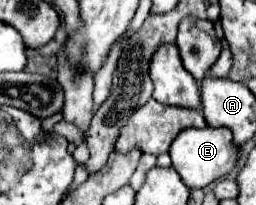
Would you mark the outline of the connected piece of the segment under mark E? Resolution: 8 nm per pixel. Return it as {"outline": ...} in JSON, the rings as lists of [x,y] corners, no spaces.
{"outline":[[[204,127],[204,129],[184,129],[170,145],[172,167],[184,181],[188,189],[204,189],[214,181],[228,175],[238,163],[238,147],[232,141],[232,131],[226,127]]]}

